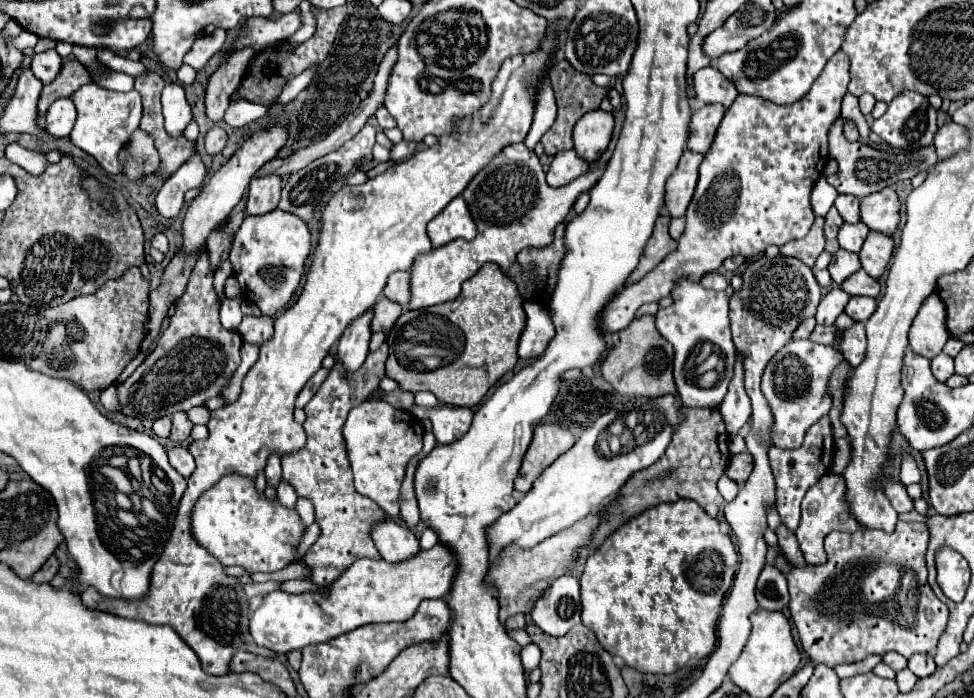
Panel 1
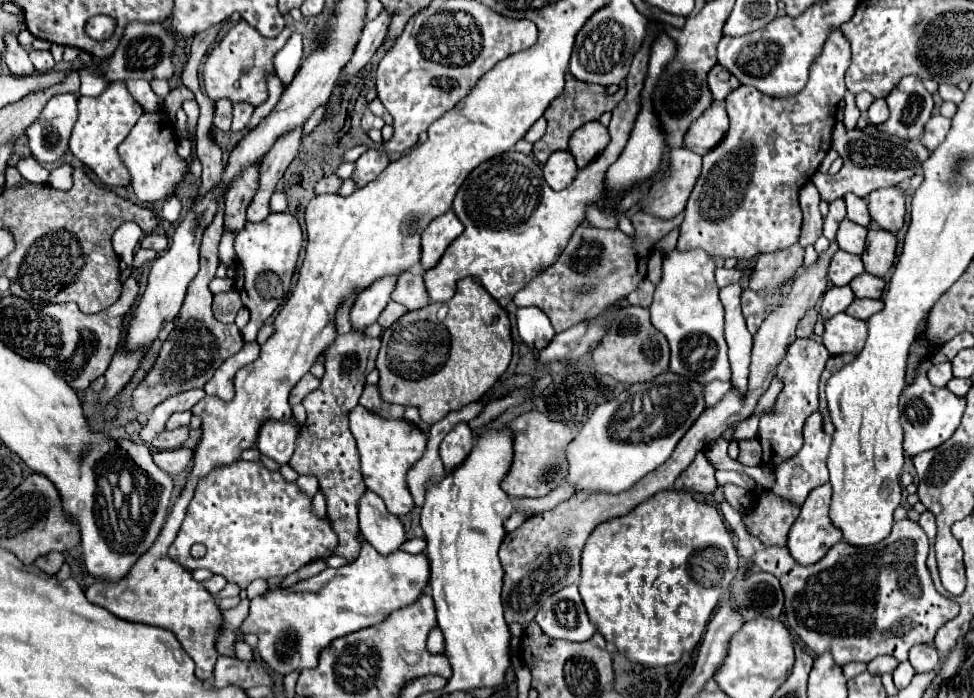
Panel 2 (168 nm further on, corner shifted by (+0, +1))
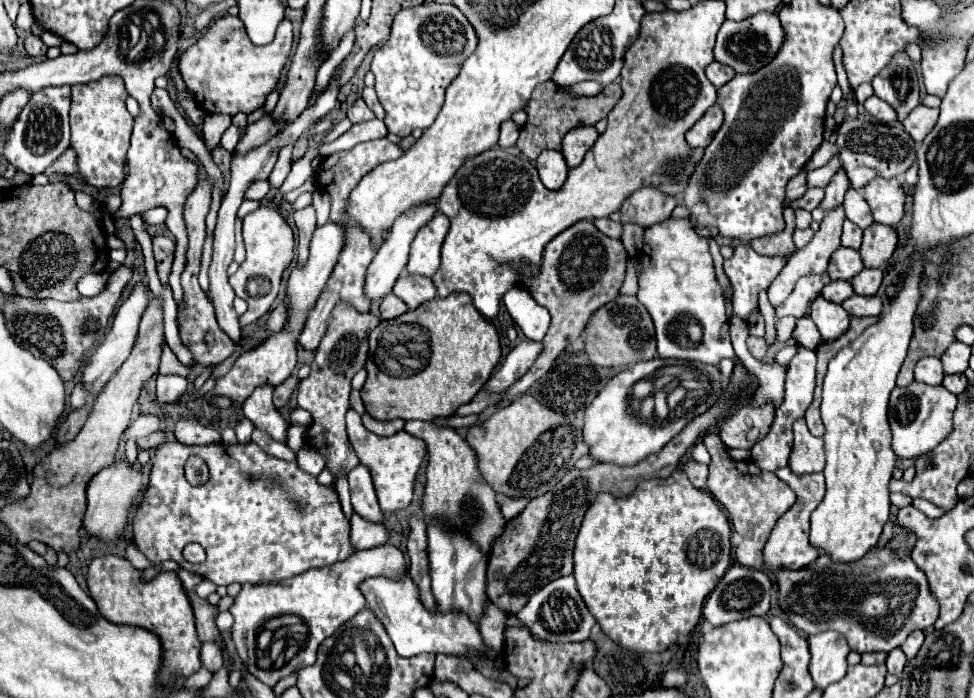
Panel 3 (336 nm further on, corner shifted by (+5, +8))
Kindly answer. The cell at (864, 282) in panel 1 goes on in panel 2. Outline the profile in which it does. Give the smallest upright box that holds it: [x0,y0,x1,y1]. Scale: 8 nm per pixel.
[850,273,884,299]

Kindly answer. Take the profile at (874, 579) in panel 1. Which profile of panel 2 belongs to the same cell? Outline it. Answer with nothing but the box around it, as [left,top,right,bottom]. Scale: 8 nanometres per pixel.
[720,501,958,667]

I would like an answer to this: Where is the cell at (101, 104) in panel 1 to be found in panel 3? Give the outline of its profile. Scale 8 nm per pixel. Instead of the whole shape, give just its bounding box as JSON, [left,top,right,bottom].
[71,76,133,190]

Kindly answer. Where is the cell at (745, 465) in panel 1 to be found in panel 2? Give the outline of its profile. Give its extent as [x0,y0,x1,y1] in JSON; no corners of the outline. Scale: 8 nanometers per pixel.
[738,441,762,465]

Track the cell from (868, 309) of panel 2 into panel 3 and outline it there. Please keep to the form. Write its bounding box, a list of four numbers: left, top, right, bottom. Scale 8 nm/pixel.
[841,296,883,316]

